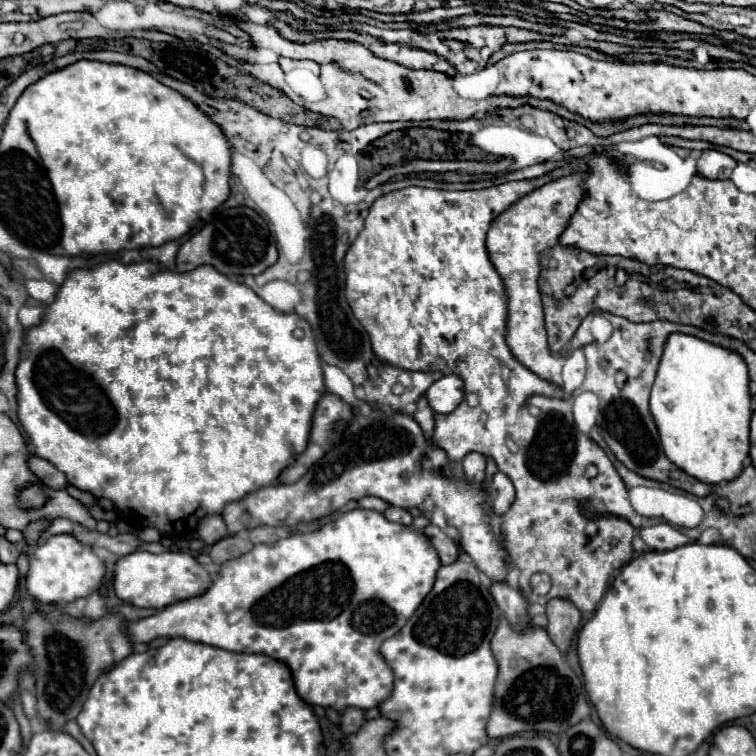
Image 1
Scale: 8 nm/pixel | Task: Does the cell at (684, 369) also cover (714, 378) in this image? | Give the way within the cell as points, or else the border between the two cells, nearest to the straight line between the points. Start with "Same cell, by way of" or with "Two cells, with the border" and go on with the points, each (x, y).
Same cell, by way of (699, 378)

